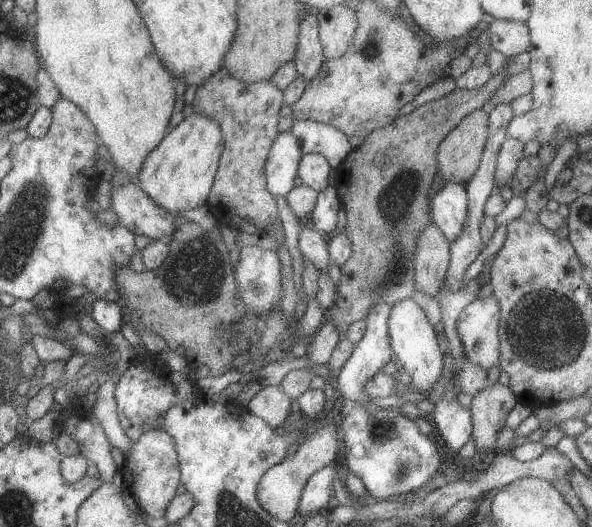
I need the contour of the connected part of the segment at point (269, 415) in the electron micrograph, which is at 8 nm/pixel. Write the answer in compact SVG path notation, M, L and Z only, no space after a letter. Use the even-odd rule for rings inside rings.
M279 385L263 386L246 404L247 411L261 418L272 430L281 427L289 413L291 400Z

